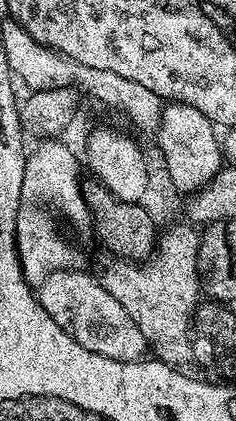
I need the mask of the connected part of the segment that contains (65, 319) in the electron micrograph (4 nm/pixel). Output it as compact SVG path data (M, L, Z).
M79 268L54 272L38 288L37 295L41 306L52 320L63 328L72 340L76 340L88 352L96 352L117 362L136 362L147 353L146 337L140 328L124 312L124 307L116 301L116 296L102 287L101 281Z

